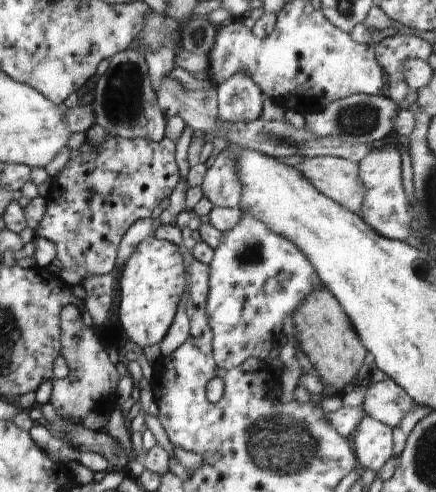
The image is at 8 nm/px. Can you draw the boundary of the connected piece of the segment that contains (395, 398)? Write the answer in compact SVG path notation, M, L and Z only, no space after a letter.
M394 380L372 383L367 388L363 410L366 415L395 428L403 416L413 408L413 399Z

